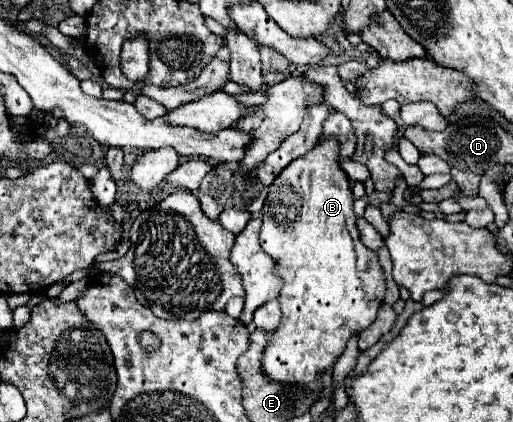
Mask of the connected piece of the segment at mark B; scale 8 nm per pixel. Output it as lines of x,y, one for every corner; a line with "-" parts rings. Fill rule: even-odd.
321,139
307,155
291,161
277,175
275,183
269,187
269,193
267,193
267,199
265,199
265,205
263,205
261,247
263,247
265,253
269,253
275,259
275,263
277,263
277,271
275,273
279,277
283,277
283,289
279,293
279,303
281,303
283,317
281,317
281,323
279,323
277,331
271,335
271,339
269,339
267,347
265,347
265,353
263,353
263,371
267,373
269,379
277,379
277,381
285,381
285,383
299,383
299,385
305,385
307,389
321,391
321,381
317,381
317,373
321,373
327,367
331,367
337,361
337,357
343,353
347,339
353,333
360,333
363,329
366,329
377,317
377,311
379,311
379,307
383,303
383,295
385,295
385,277
383,277
383,269
381,269
381,265
377,261
377,255
373,251
369,251
361,243
361,239
359,239
354,203
355,197
353,197
353,191
351,191
351,181
349,181
347,173
339,165
339,143
335,143
335,139

